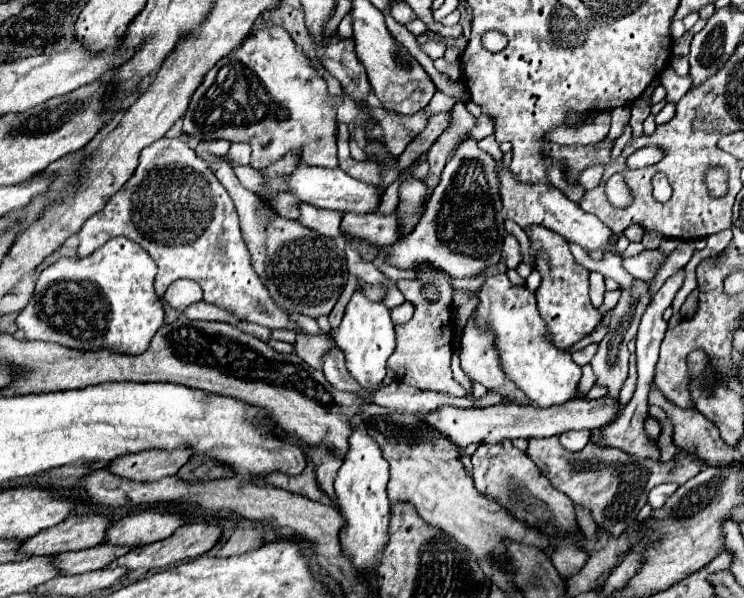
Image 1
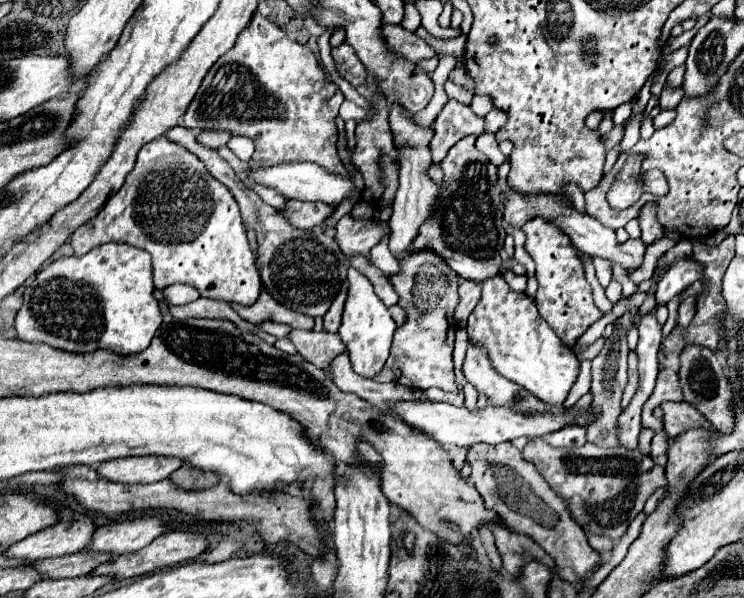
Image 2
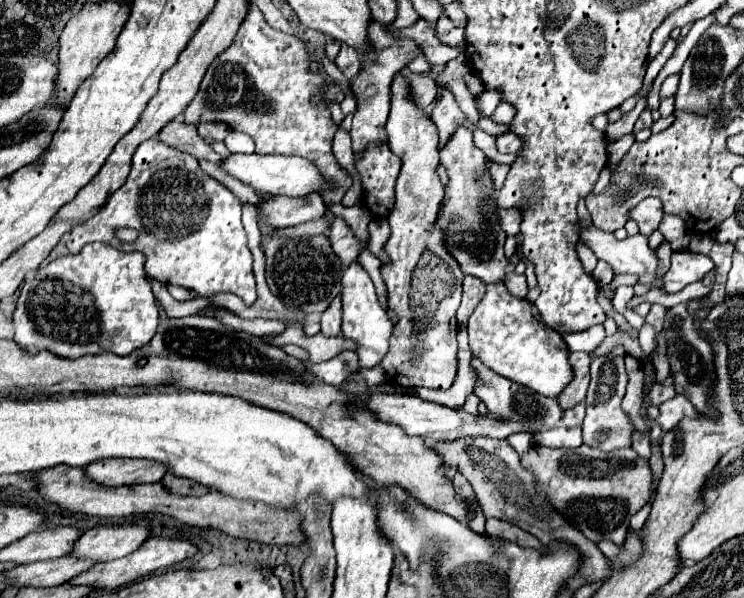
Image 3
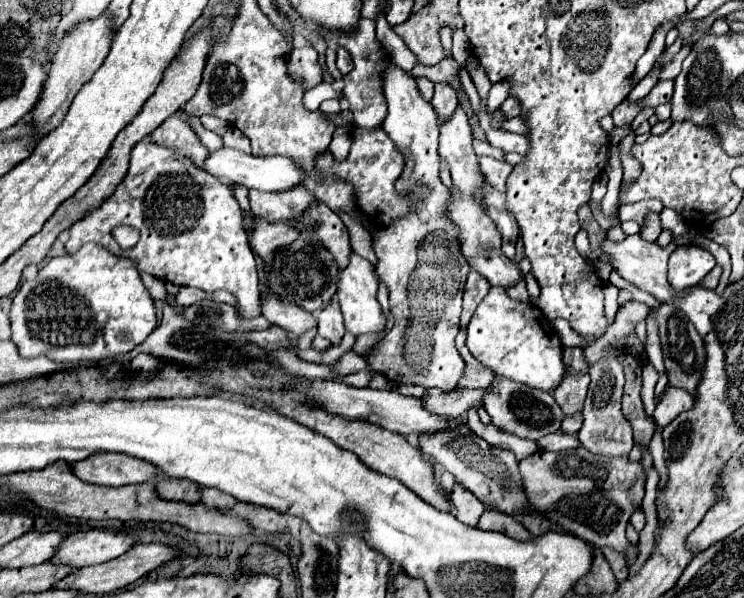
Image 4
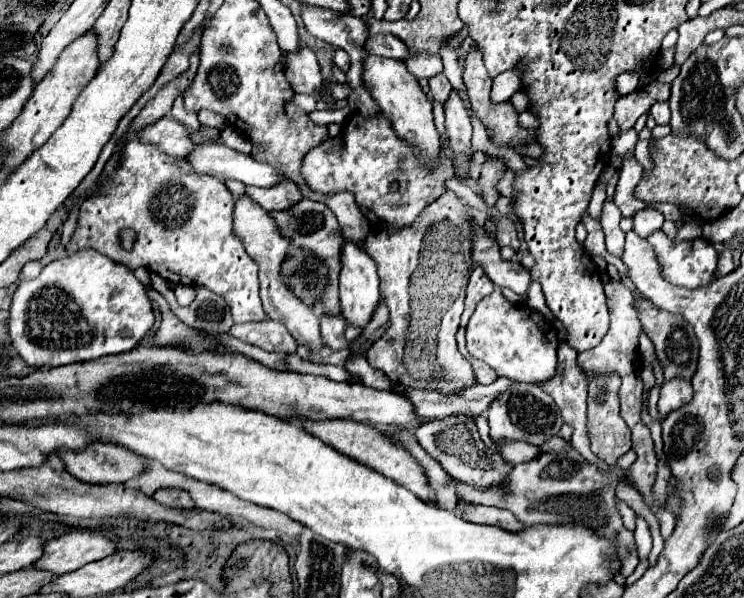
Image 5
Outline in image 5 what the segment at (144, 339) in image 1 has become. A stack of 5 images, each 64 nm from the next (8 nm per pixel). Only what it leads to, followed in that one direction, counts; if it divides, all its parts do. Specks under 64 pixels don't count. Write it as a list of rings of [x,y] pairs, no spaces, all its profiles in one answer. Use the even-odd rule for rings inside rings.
[[[92,248],[52,260],[38,278],[20,282],[12,296],[8,320],[12,346],[26,364],[36,364],[36,368],[128,352],[152,326],[152,302],[142,282],[130,268]]]

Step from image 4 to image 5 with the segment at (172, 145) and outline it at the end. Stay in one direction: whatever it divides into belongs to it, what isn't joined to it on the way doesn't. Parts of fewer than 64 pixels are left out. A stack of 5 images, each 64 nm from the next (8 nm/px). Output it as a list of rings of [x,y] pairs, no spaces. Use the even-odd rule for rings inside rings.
[[[164,116],[156,124],[144,128],[144,132],[140,132],[140,140],[156,148],[160,146],[174,158],[186,158],[196,148],[196,144],[190,138],[190,130],[172,116]]]

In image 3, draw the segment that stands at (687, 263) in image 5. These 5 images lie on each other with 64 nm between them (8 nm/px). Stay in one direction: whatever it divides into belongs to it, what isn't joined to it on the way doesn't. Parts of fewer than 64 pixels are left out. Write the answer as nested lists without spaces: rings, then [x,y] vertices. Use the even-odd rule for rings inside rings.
[[[690,250],[672,252],[672,266],[664,276],[662,290],[666,294],[674,294],[690,282],[702,280],[704,274],[708,274],[712,268],[714,264],[708,260],[708,256],[694,256]]]

